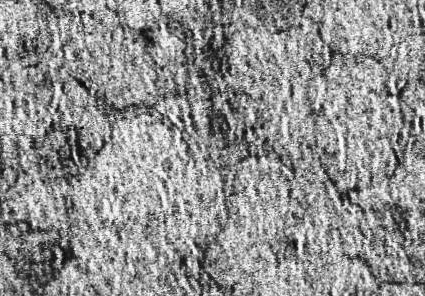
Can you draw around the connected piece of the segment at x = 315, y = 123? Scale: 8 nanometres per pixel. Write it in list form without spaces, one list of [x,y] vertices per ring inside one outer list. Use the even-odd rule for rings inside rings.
[[[369,55],[357,59],[341,59],[333,61],[319,77],[307,81],[303,85],[303,103],[307,109],[309,125],[317,139],[317,153],[325,175],[337,185],[337,189],[359,189],[377,185],[387,179],[397,169],[395,145],[401,139],[401,131],[405,125],[405,115],[401,111],[399,99],[387,89],[387,71],[379,61]]]

